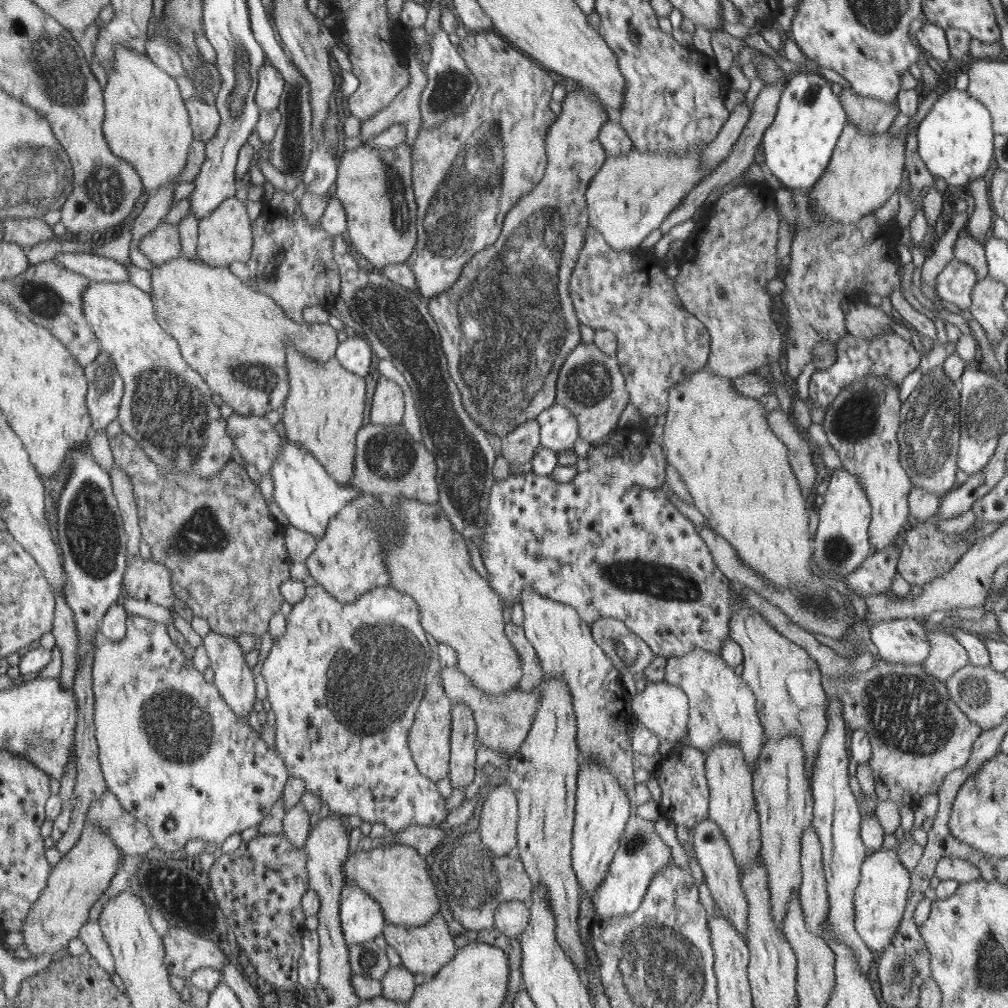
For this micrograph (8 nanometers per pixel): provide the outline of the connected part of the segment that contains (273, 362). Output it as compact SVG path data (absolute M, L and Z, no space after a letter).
M178 258L175 261L169 261L162 265L156 265L152 273L150 273L150 281L152 281L152 292L150 292L152 302L155 303L156 314L158 315L159 324L172 338L179 343L179 349L182 351L183 358L191 365L192 370L197 371L209 384L210 388L215 391L220 401L228 403L233 408L233 412L238 412L240 416L258 416L264 417L266 412L270 410L279 410L287 398L290 396L290 375L287 373L287 343L293 340L295 346L303 351L308 358L314 358L316 362L328 362L330 358L336 354L339 348L337 330L329 323L306 323L294 322L280 308L280 305L267 294L261 293L256 289L248 286L239 277L236 277L228 267L212 267L202 262L193 262L187 259Z

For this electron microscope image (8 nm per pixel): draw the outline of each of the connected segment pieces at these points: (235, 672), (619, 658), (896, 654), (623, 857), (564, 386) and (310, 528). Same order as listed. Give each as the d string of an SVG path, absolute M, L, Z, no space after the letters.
M212 630L203 638L202 644L207 650L210 668L214 671L214 681L219 693L240 719L248 720L250 712L254 710L256 686L254 686L254 676L252 676L252 670L248 668L246 653L242 651L242 646L236 642L235 637L214 633Z
M604 617L592 623L592 635L617 667L632 672L644 672L656 654L647 643L628 632L624 621L616 617Z
M920 619L884 620L871 626L871 640L878 648L878 654L884 661L904 663L907 665L922 665L930 654L930 641L927 631L920 625Z
M632 815L631 820L628 821L622 844L619 845L619 852L615 853L603 884L592 896L598 918L611 920L616 916L630 916L636 912L645 899L647 889L650 888L656 874L662 873L673 862L670 847L656 833L654 824L654 820L645 820L638 815Z
M584 343L576 346L560 369L555 403L566 407L576 416L579 437L586 441L599 441L608 436L630 402L627 386L624 386L625 376L622 376L618 363L616 355L606 356L594 343Z
M284 440L278 456L271 471L275 502L292 527L314 535L316 540L322 539L327 534L327 526L332 518L344 509L344 506L359 498L361 491L358 488L340 487L335 479L328 475L323 463L298 442Z

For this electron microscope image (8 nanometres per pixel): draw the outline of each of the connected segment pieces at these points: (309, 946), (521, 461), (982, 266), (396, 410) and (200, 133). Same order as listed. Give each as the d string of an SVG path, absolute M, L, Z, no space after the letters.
M309 930L303 936L303 955L298 967L298 983L314 990L319 982L319 934Z
M526 421L520 428L502 437L499 454L510 464L524 465L533 460L540 447L540 425L538 421Z
M965 231L954 242L954 255L956 260L965 263L976 272L978 281L989 274L983 244Z
M386 376L378 378L374 396L372 396L370 424L400 425L404 416L404 398L399 383Z
M197 96L187 100L188 114L191 115L192 130L195 131L196 140L210 141L212 135L216 135L220 125L220 116L216 105L207 104Z

